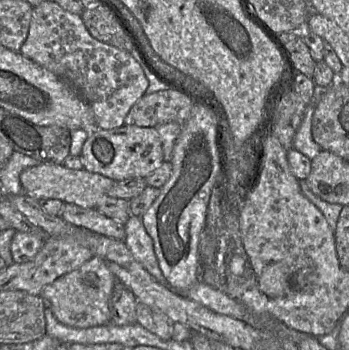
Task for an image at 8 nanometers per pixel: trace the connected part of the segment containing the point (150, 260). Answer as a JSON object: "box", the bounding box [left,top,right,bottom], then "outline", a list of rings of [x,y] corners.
{"box":[124,216,172,289],"outline":[[[130,216],[124,224],[124,242],[133,257],[147,270],[147,272],[161,285],[172,289],[164,277],[154,251],[153,241],[147,233],[142,217]]]}

